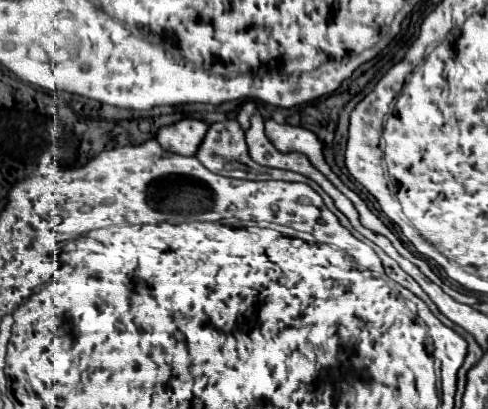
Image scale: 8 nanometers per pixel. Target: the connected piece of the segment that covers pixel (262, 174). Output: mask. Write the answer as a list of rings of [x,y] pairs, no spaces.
[[[227,119],[227,121],[219,121],[213,123],[207,133],[205,139],[201,141],[195,157],[213,173],[217,175],[225,175],[225,177],[235,177],[235,179],[285,179],[285,181],[303,181],[307,183],[309,179],[303,175],[297,175],[293,171],[281,171],[281,169],[271,169],[271,167],[259,167],[247,153],[247,145],[245,145],[245,133],[241,129],[241,125],[235,119]]]

